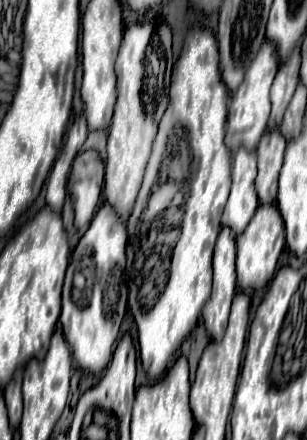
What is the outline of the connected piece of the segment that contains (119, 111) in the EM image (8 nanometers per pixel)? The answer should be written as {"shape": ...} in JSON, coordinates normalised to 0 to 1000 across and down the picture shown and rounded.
{"shape":[[[453,50],[440,59],[414,59],[394,95],[394,114],[375,141],[381,159],[381,241],[368,255],[368,273],[355,286],[349,305],[349,359],[342,359],[342,418],[336,418],[336,441],[342,455],[381,477],[388,491],[407,500],[420,495],[459,405],[472,391],[472,373],[492,345],[492,323],[505,309],[505,291],[492,277],[492,264],[472,255],[472,236],[459,223],[459,195],[466,195],[466,132],[472,132],[472,109],[492,91],[505,59],[498,50]]]}

